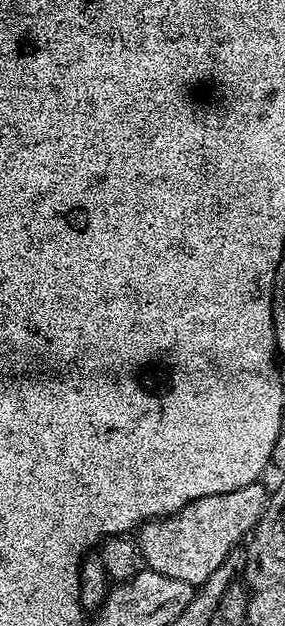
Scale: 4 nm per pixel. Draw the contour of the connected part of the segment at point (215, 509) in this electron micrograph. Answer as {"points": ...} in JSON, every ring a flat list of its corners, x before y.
{"points":[[255,482,240,490,193,500,188,506,161,520,147,520,136,532,141,563,156,574,195,586,201,585,224,562,228,552,243,541,242,535,244,538,258,525,267,499,268,488,266,492,262,482]]}

